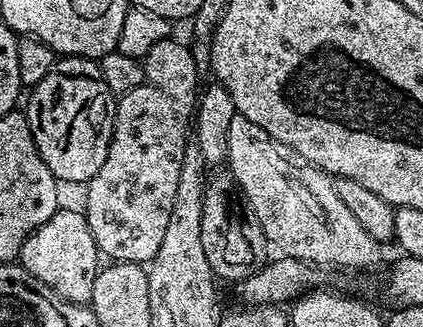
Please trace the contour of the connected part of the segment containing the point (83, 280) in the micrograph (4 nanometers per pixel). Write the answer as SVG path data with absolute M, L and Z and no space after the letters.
M60 208L45 224L41 224L25 240L18 261L23 269L37 276L46 286L53 288L70 302L90 303L93 280L101 269L101 255L89 232L86 213Z

